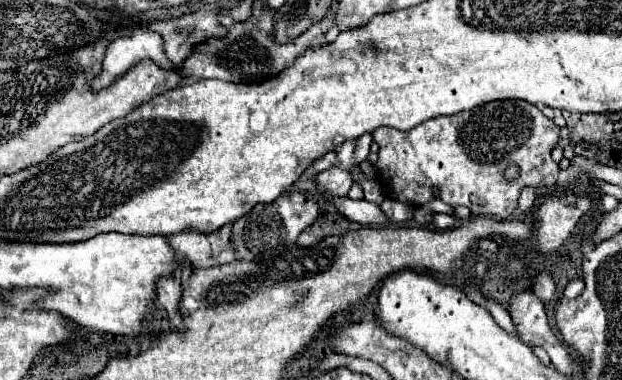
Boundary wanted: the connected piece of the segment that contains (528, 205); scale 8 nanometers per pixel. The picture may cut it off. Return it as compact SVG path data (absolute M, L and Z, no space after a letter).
M525 187L521 191L521 197L519 197L519 209L527 215L527 213L531 213L533 203L535 203L535 189L533 187Z

